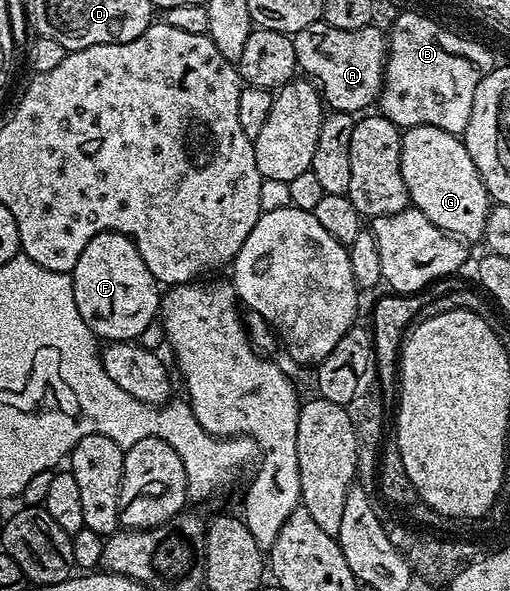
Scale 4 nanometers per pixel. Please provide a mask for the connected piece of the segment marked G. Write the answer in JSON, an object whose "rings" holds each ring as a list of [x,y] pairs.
{"rings":[[[409,126],[402,131],[402,135],[401,176],[405,180],[410,205],[425,212],[425,216],[429,216],[429,220],[433,220],[433,224],[437,224],[437,228],[441,228],[446,234],[462,236],[464,239],[482,239],[486,232],[487,218],[493,207],[493,199],[477,172],[477,164],[469,160],[469,152],[462,137],[432,126]]]}

